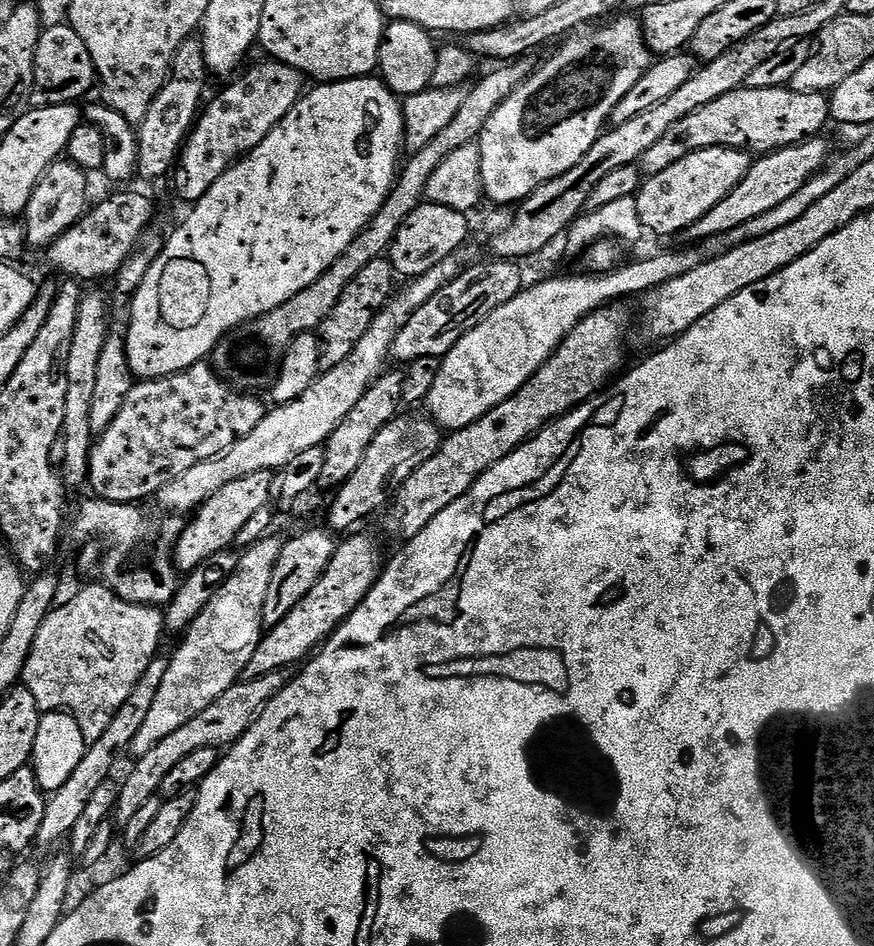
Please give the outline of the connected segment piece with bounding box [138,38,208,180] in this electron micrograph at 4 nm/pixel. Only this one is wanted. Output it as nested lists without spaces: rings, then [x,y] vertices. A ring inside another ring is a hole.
[[[196,38],[183,43],[175,55],[172,71],[158,98],[151,104],[150,113],[138,126],[140,138],[139,179],[160,180],[177,167],[188,133],[195,127],[203,102],[208,71],[205,66],[203,43]]]

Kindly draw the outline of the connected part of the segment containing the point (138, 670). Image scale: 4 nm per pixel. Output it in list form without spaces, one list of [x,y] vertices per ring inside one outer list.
[[[103,582],[88,584],[81,592],[74,593],[65,604],[64,601],[57,603],[46,622],[42,622],[42,630],[38,630],[38,638],[34,640],[30,658],[26,660],[23,687],[34,694],[41,713],[71,712],[76,717],[85,741],[93,744],[102,738],[102,734],[106,734],[122,702],[126,702],[134,686],[138,686],[138,678],[142,678],[150,662],[157,659],[160,636],[164,635],[164,614],[159,607],[124,600]]]

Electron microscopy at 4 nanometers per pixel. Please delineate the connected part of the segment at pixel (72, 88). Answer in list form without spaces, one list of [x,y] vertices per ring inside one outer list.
[[[67,22],[45,27],[34,50],[34,96],[40,104],[75,104],[97,87],[98,77],[94,58],[86,50],[86,42],[78,38],[72,25]]]

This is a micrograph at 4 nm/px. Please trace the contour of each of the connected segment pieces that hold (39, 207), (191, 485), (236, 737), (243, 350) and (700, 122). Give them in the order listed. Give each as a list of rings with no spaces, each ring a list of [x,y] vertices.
[[[67,158],[55,160],[48,167],[46,174],[42,174],[38,186],[34,186],[34,194],[30,194],[30,202],[22,213],[26,236],[31,243],[33,240],[41,246],[53,244],[66,230],[70,230],[83,220],[85,212],[90,207],[88,180],[90,180],[89,173]]]
[[[459,255],[446,258],[438,266],[434,266],[434,270],[426,270],[426,274],[405,283],[408,285],[405,288],[403,285],[380,311],[378,318],[374,318],[370,330],[362,334],[362,342],[354,346],[352,356],[346,358],[342,366],[334,366],[334,370],[317,376],[310,390],[306,390],[306,394],[302,394],[297,400],[292,400],[289,404],[276,404],[273,412],[272,409],[265,411],[262,422],[258,422],[258,426],[254,426],[254,430],[250,430],[246,438],[238,438],[232,448],[206,462],[198,462],[198,466],[190,466],[186,474],[178,474],[178,478],[166,482],[158,494],[161,504],[159,507],[168,514],[195,513],[197,508],[214,498],[214,494],[218,494],[222,486],[230,486],[230,482],[238,482],[238,478],[246,478],[250,474],[275,473],[289,464],[297,454],[321,447],[330,438],[330,434],[334,434],[338,422],[342,422],[342,418],[346,418],[346,414],[354,410],[358,398],[366,394],[368,387],[387,365],[384,363],[389,363],[392,343],[398,338],[398,332],[406,326],[410,314],[414,314],[418,306],[430,302],[430,298],[434,298],[434,294],[438,294],[442,286],[460,275],[460,259]]]
[[[283,671],[262,674],[262,678],[253,680],[243,678],[237,680],[234,686],[230,686],[230,690],[226,690],[226,694],[222,694],[222,698],[210,702],[210,706],[206,706],[206,710],[202,710],[198,718],[190,718],[186,726],[181,726],[179,730],[174,730],[174,734],[162,738],[162,742],[158,742],[154,750],[149,750],[148,753],[139,756],[133,763],[136,765],[133,766],[132,773],[125,778],[124,784],[119,785],[120,797],[116,799],[115,819],[117,821],[120,819],[121,825],[128,824],[130,818],[138,814],[138,809],[146,802],[150,802],[152,796],[159,793],[162,782],[166,782],[166,774],[170,774],[170,770],[174,770],[174,766],[178,766],[182,758],[194,754],[194,750],[207,748],[224,750],[237,744],[246,734],[246,730],[254,726],[254,722],[262,714],[264,707],[286,687],[289,679],[289,673]]]
[[[526,55],[519,60],[499,65],[495,67],[498,69],[488,73],[475,87],[473,85],[469,89],[466,101],[458,110],[454,121],[450,122],[450,126],[445,126],[430,143],[422,146],[422,150],[409,155],[403,161],[396,177],[396,184],[390,190],[386,202],[382,202],[382,210],[374,214],[374,218],[362,230],[362,234],[358,234],[358,238],[354,238],[354,242],[350,242],[350,246],[342,250],[342,254],[330,266],[330,270],[326,270],[326,274],[322,274],[318,282],[310,282],[310,286],[306,286],[302,294],[294,294],[290,302],[282,302],[282,306],[240,324],[220,341],[220,345],[211,354],[210,363],[221,378],[228,381],[232,387],[253,394],[263,393],[263,388],[268,390],[275,385],[276,378],[280,375],[280,363],[284,361],[286,350],[290,350],[294,338],[307,332],[316,332],[322,321],[329,316],[330,310],[338,306],[346,286],[350,286],[350,282],[354,282],[354,278],[370,262],[381,259],[387,253],[398,230],[402,230],[402,222],[406,222],[406,218],[414,214],[414,210],[418,210],[420,204],[425,203],[426,182],[430,182],[430,174],[434,174],[434,170],[438,170],[442,161],[449,154],[454,154],[458,146],[479,141],[482,130],[494,114],[494,110],[534,73],[536,62],[532,59],[534,58],[531,55]]]
[[[747,86],[734,90],[730,94],[722,94],[718,102],[710,102],[710,106],[702,106],[702,110],[694,110],[694,114],[686,114],[682,122],[674,122],[666,135],[650,150],[646,150],[642,161],[642,168],[648,176],[662,174],[666,166],[674,166],[686,154],[706,150],[707,148],[742,148],[749,154],[767,154],[775,152],[777,148],[794,146],[809,138],[821,135],[824,127],[830,124],[830,100],[823,92],[799,92],[791,86],[782,88],[749,88]]]

